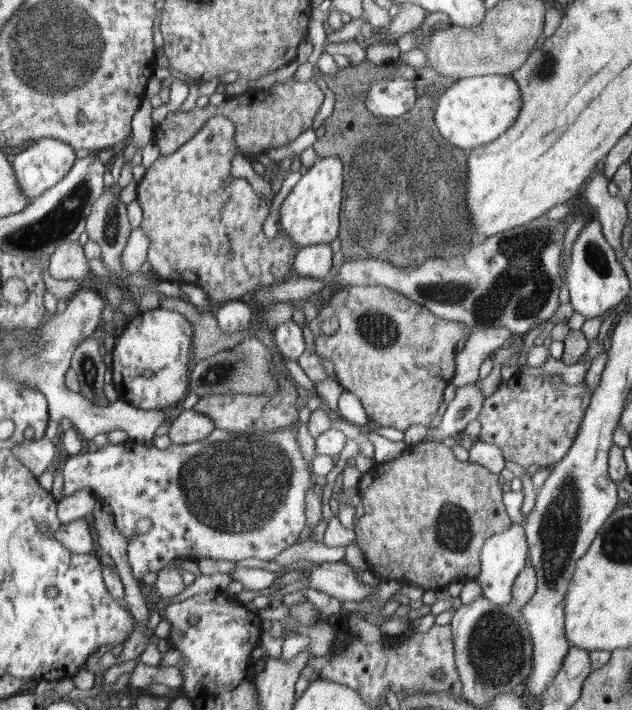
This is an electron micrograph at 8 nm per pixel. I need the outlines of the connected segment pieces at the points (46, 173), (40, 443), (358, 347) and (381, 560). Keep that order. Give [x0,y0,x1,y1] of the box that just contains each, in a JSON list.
[[12,137,76,202],[12,437,58,476],[310,286,470,433],[353,440,511,590]]

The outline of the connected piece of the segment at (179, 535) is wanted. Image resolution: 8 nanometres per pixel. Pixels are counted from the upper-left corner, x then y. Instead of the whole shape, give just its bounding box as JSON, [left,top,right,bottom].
[60,424,319,580]

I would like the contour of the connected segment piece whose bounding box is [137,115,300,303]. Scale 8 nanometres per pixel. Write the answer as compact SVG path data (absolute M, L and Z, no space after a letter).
M216 115L204 123L202 130L195 137L184 143L178 151L169 155L160 155L146 169L145 175L137 183L137 200L143 212L140 228L151 240L147 253L147 262L152 265L152 271L162 280L193 284L206 290L214 302L228 303L238 301L249 291L259 286L268 286L284 280L284 275L295 263L299 248L281 231L275 242L278 242L278 252L270 254L266 248L268 240L262 234L262 222L269 214L270 206L260 204L258 196L252 192L250 184L242 178L228 180L232 182L220 190L222 182L230 176L232 160L238 154L235 132L237 126L224 115Z

